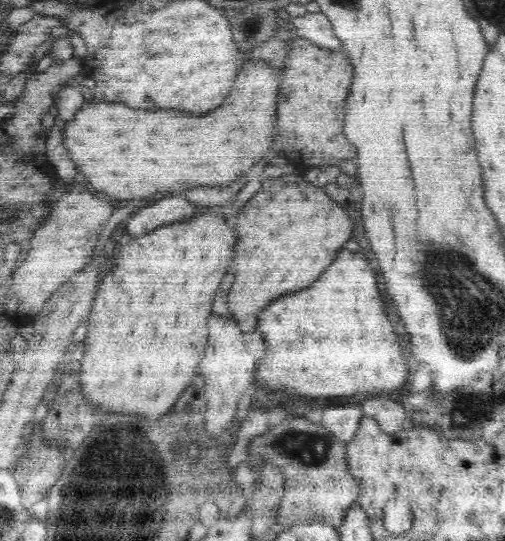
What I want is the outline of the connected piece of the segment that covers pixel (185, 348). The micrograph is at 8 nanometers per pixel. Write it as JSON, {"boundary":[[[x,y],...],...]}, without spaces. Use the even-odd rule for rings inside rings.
{"boundary":[[[204,207],[198,213],[195,213],[188,219],[183,219],[174,223],[169,223],[155,230],[146,232],[141,236],[134,237],[128,244],[118,246],[117,258],[115,258],[115,265],[113,268],[109,267],[107,273],[102,278],[102,283],[98,285],[96,296],[93,300],[92,310],[85,321],[86,328],[89,328],[87,332],[87,338],[85,338],[85,356],[81,360],[81,392],[85,400],[91,404],[91,406],[97,406],[97,404],[103,404],[107,406],[111,412],[121,412],[121,414],[139,414],[143,418],[149,418],[149,420],[161,419],[177,402],[177,398],[183,394],[183,390],[189,386],[189,378],[193,378],[193,370],[199,366],[199,360],[201,360],[201,354],[205,350],[205,344],[207,344],[207,318],[211,314],[211,304],[213,304],[213,296],[223,280],[223,276],[227,274],[229,266],[231,266],[231,260],[233,256],[215,256],[219,254],[219,246],[221,246],[221,254],[225,246],[231,246],[233,242],[237,242],[237,234],[233,230],[233,226],[225,222],[225,217],[217,215],[213,209]]]}

